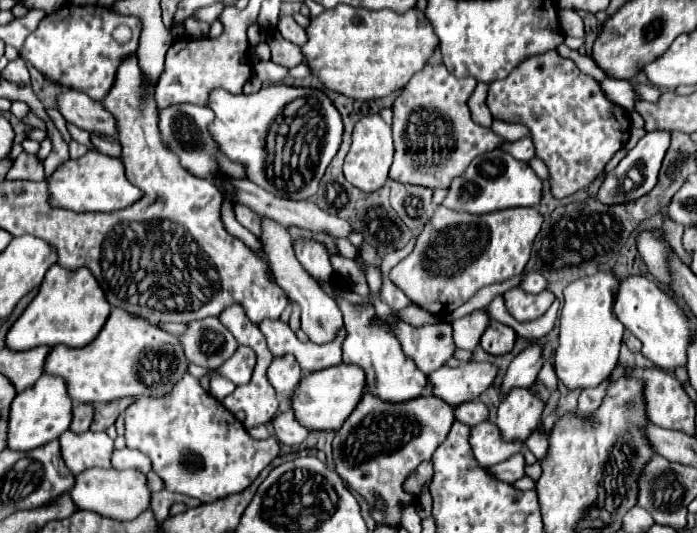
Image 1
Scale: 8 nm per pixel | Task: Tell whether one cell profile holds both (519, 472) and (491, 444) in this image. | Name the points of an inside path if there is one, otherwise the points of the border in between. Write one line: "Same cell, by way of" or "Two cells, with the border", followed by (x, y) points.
Two cells, with the border (490, 468), (491, 466), (495, 466), (496, 463), (501, 463), (507, 460), (507, 458), (511, 458), (512, 455), (523, 453)

